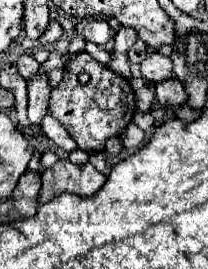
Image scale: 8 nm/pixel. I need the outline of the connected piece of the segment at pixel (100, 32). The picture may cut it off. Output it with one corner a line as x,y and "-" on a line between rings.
80,20
74,26
74,32
86,42
94,42
98,46
104,46
112,38
112,30
104,20

